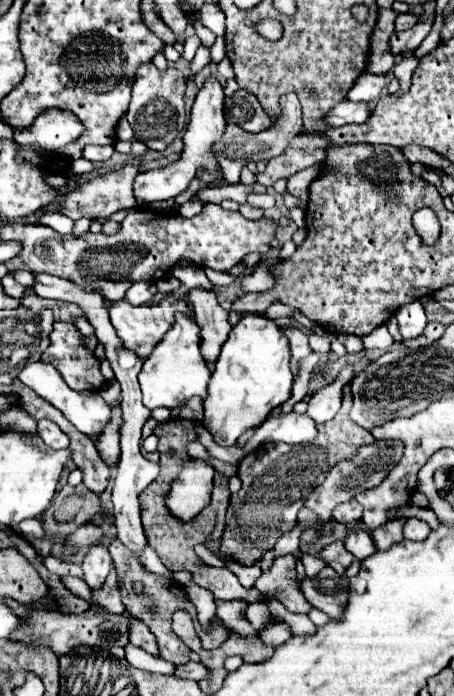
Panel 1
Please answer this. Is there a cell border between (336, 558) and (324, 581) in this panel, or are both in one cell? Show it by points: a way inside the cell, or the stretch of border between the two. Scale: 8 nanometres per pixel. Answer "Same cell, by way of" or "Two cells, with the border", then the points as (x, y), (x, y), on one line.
Two cells, with the border (328, 566), (332, 569), (335, 569), (336, 573), (341, 574), (342, 577), (346, 576)

